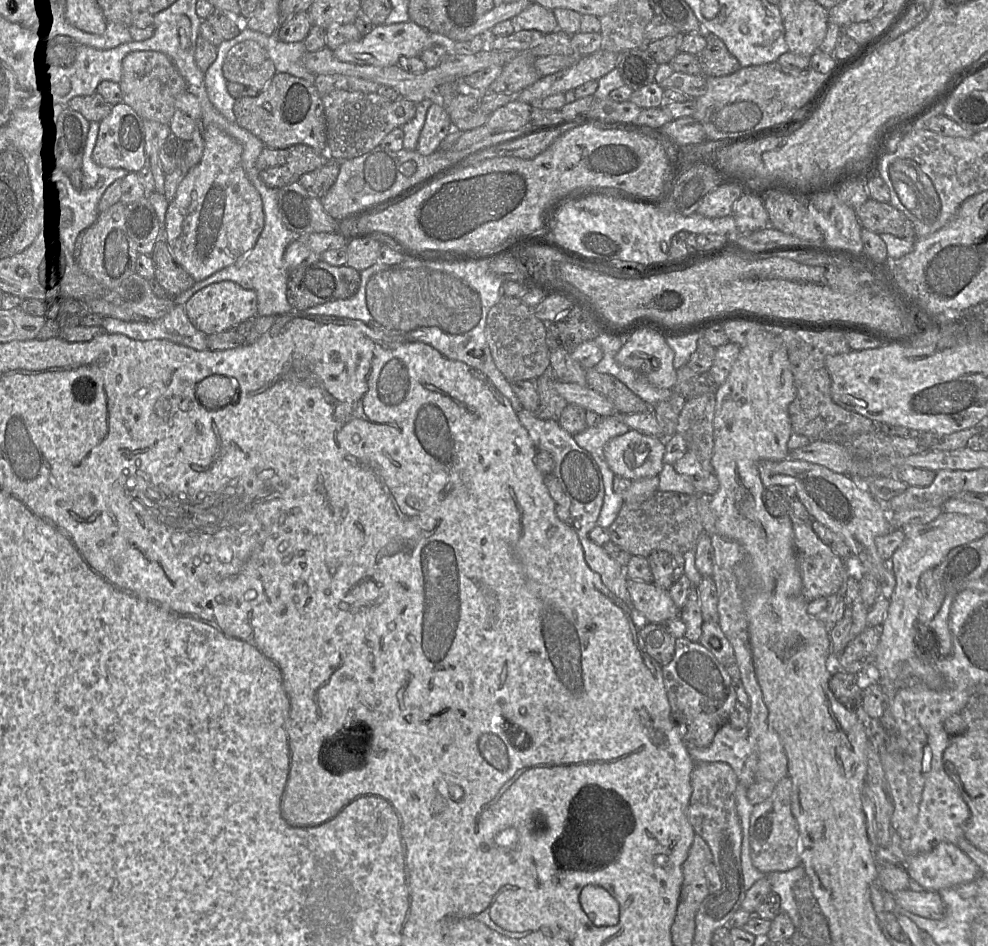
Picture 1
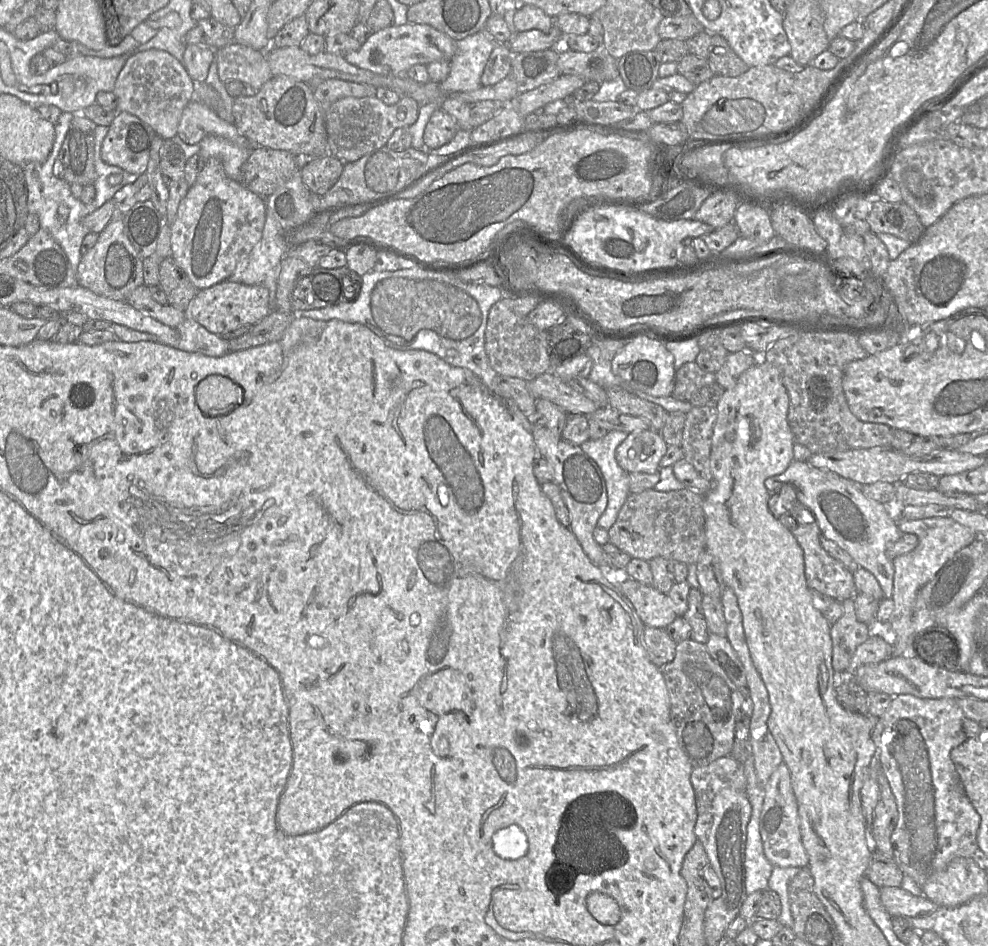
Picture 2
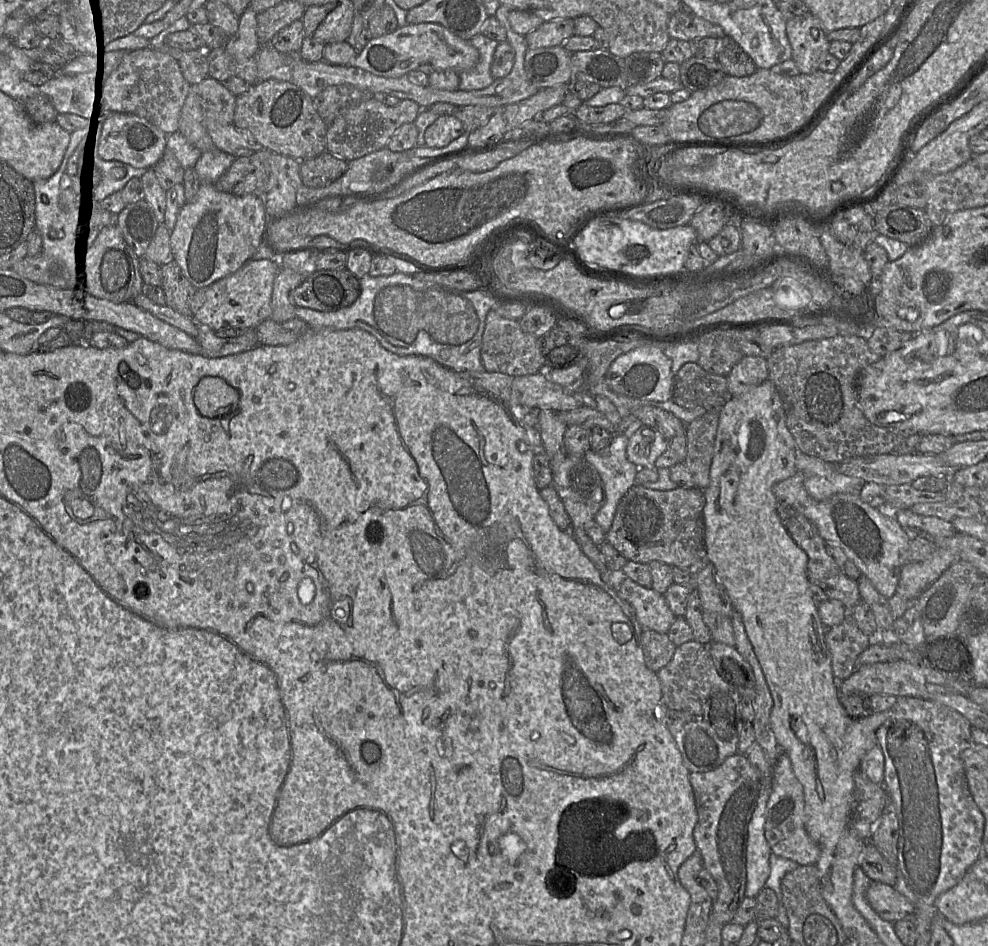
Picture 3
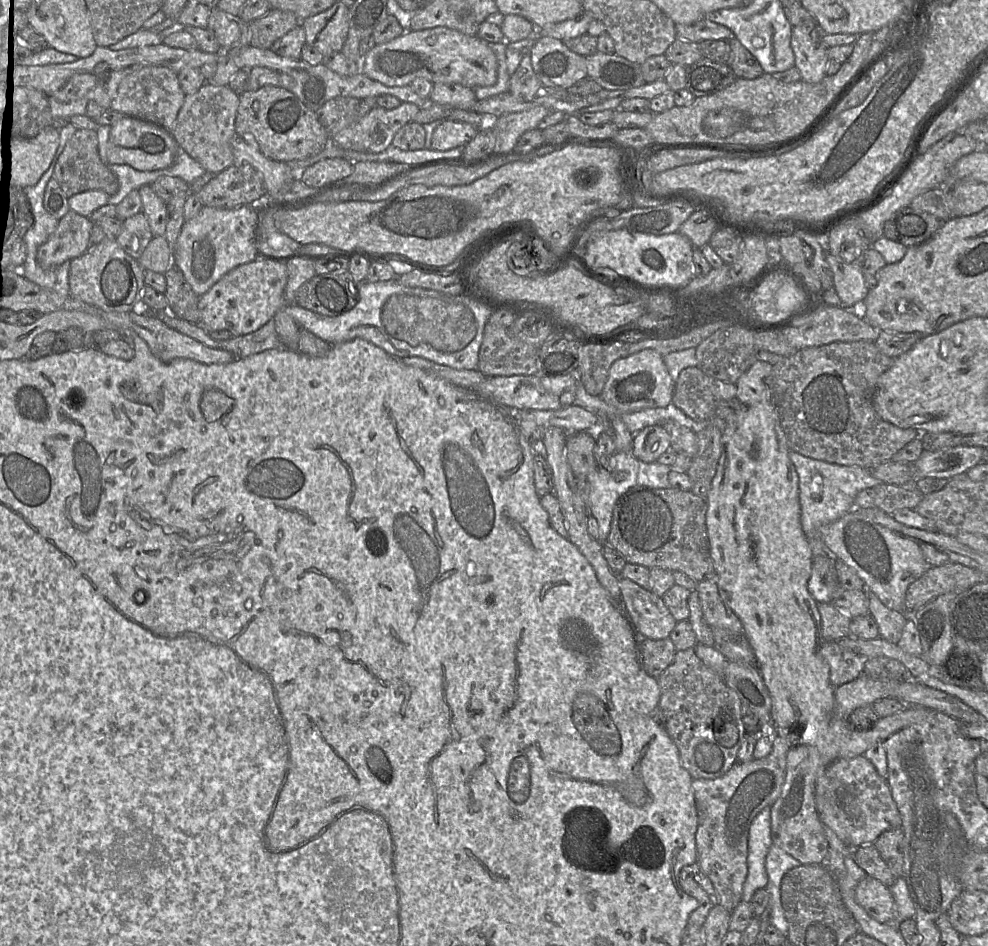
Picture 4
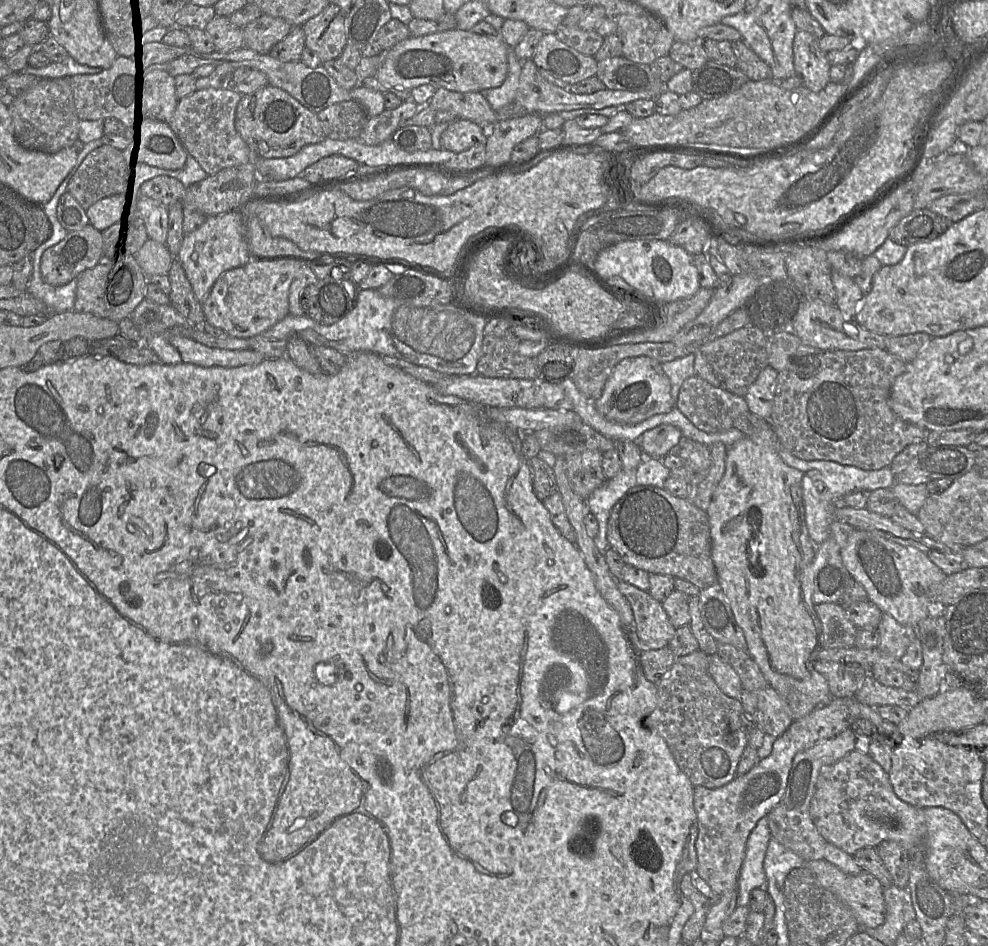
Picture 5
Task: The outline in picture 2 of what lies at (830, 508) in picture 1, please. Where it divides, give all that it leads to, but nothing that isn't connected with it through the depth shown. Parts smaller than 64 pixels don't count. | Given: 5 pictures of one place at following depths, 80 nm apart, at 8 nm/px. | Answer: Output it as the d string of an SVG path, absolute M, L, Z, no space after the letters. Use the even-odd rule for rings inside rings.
M793 461L781 474L769 477L764 482L769 493L779 493L783 485L789 484L794 487L795 503L799 502L806 510L802 513L814 517L820 532L827 539L834 541L845 550L859 567L869 571L878 581L885 598L890 599L893 595L894 565L886 555L887 547L900 539L902 532L898 522L891 519L884 509L883 504L866 497L861 484L843 478L838 474L815 468L806 461Z

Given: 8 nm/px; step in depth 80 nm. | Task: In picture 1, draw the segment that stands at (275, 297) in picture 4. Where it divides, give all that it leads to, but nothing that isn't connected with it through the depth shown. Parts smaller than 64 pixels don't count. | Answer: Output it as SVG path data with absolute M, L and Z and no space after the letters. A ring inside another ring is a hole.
M233 281L215 282L197 291L184 304L191 323L205 335L223 332L257 316L257 294Z

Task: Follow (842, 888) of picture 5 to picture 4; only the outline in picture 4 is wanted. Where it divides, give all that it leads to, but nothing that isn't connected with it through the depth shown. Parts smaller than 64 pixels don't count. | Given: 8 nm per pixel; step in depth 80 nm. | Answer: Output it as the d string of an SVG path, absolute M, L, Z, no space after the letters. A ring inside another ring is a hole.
M867 875L855 890L857 903L867 914L880 923L894 923L897 920L897 905L890 888Z

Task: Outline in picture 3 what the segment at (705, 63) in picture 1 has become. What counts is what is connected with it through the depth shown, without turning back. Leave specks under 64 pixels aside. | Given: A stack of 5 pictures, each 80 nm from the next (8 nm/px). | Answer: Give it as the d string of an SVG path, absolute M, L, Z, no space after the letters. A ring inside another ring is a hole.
M729 36L721 39L721 49L716 61L721 65L726 75L744 77L752 75L758 67L750 56Z

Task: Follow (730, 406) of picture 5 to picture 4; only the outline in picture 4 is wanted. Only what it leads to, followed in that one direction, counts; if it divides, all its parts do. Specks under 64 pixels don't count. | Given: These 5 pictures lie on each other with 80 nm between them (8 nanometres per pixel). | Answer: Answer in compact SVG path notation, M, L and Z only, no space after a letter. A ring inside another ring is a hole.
M697 366L683 369L674 385L673 404L695 421L710 420L720 402L736 398L735 384L705 374Z

